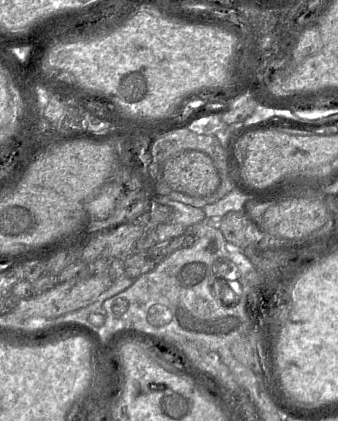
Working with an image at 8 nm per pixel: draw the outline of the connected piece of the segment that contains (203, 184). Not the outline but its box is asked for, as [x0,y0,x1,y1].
[162,150,220,197]

